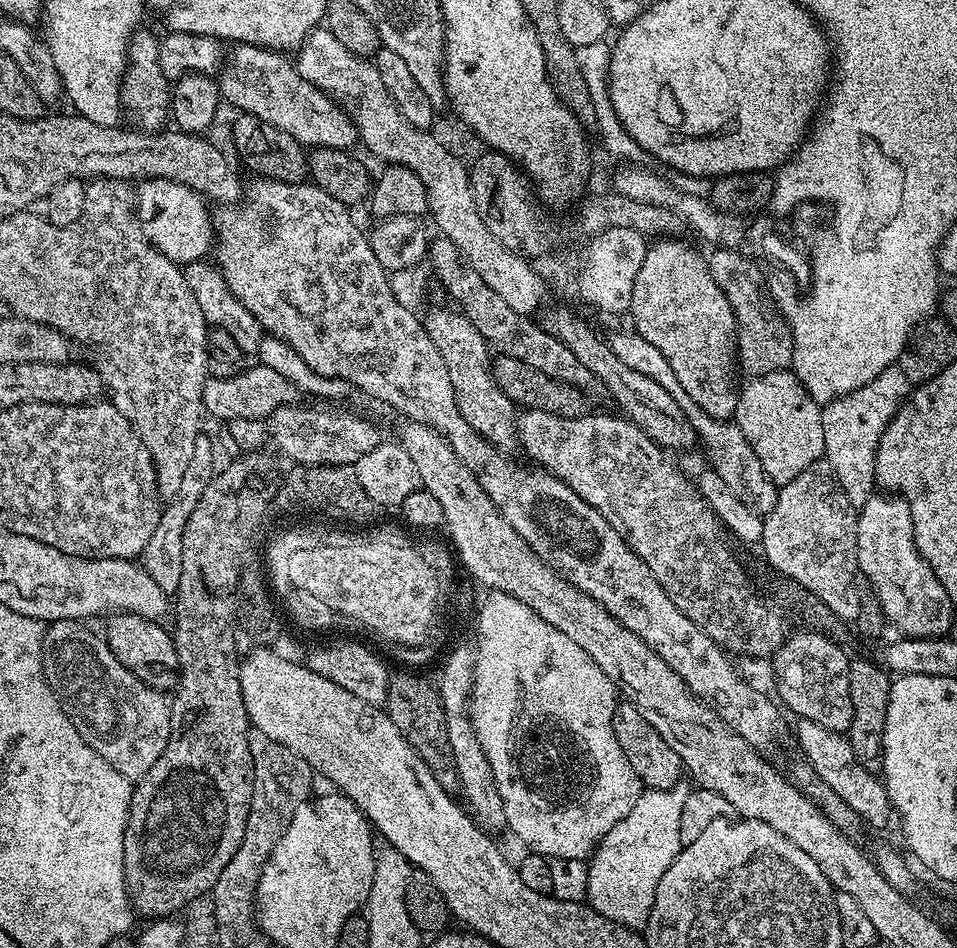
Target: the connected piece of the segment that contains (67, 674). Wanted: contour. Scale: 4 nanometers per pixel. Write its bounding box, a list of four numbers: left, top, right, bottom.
[40,620,168,772]

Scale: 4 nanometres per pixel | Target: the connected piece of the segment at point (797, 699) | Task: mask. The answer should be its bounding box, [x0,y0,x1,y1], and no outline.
[775,630,854,733]

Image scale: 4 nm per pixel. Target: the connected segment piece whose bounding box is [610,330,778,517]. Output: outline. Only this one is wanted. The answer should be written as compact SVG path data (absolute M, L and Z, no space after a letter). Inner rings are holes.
M636 331L620 332L616 337L611 337L610 343L612 349L620 353L622 362L626 362L626 366L638 370L638 374L646 374L646 378L654 378L654 382L658 382L658 386L663 386L666 394L670 394L670 398L678 402L682 414L686 414L690 426L695 430L702 448L704 444L704 452L708 455L707 463L718 474L718 478L722 478L722 482L726 482L726 486L730 486L730 490L734 490L734 494L738 494L738 498L742 498L742 502L746 502L750 510L754 510L759 516L768 516L770 510L774 510L776 505L778 485L768 477L766 470L762 470L762 462L758 462L758 454L750 450L750 442L746 442L746 434L742 434L742 430L736 423L719 420L706 414L706 410L702 410L702 406L698 406L698 402L694 402L690 394L682 390L682 382L674 378L674 370L670 370L670 362L662 358L662 350L658 350L658 346L650 346L650 342L646 342L646 338L639 336Z

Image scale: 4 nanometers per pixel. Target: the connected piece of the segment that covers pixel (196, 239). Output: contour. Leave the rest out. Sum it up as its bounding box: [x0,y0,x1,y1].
[135,180,214,266]

